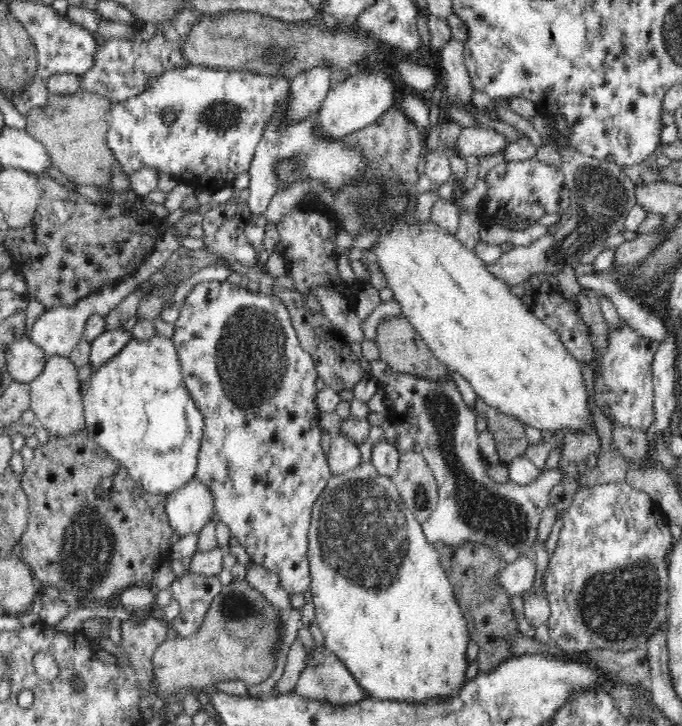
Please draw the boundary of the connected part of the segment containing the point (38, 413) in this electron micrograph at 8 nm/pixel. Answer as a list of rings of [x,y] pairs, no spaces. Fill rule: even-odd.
[[[46,355],[44,371],[33,382],[27,384],[31,398],[30,409],[35,412],[36,423],[43,425],[52,437],[61,438],[84,429],[83,394],[77,378],[77,368],[68,357],[63,355]]]

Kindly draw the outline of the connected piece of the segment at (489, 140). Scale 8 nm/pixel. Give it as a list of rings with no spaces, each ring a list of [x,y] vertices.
[[[466,127],[463,128],[458,136],[454,151],[458,155],[465,156],[486,156],[503,152],[508,144],[508,140],[503,133],[498,133],[491,128]]]

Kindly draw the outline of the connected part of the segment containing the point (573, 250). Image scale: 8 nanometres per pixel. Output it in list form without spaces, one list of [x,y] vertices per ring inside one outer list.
[[[560,142],[558,144],[558,149],[560,149],[560,156],[562,156],[562,161],[560,164],[560,169],[562,171],[562,174],[565,174],[565,180],[567,181],[567,186],[569,187],[569,208],[568,213],[565,216],[564,220],[556,227],[552,228],[550,232],[548,232],[546,235],[542,236],[541,238],[538,238],[535,242],[532,242],[530,246],[515,246],[510,250],[509,252],[503,253],[502,257],[498,258],[494,264],[487,265],[488,271],[492,272],[492,275],[495,275],[496,278],[502,280],[502,282],[506,283],[509,287],[512,287],[514,285],[518,285],[522,282],[524,282],[527,279],[530,279],[533,275],[536,274],[558,274],[558,272],[562,272],[562,270],[566,270],[568,266],[574,266],[575,264],[580,263],[580,259],[582,256],[587,254],[592,248],[598,247],[602,245],[607,238],[610,238],[611,236],[614,236],[620,232],[620,230],[625,230],[624,228],[624,220],[626,220],[626,216],[628,216],[628,212],[630,212],[630,209],[633,206],[636,206],[636,184],[632,181],[632,179],[628,178],[628,175],[624,173],[624,169],[621,166],[618,166],[615,162],[612,161],[603,161],[591,156],[588,156],[586,154],[582,154],[581,152],[578,152],[577,150],[573,150],[571,146],[567,146],[566,144],[563,144],[563,142]]]

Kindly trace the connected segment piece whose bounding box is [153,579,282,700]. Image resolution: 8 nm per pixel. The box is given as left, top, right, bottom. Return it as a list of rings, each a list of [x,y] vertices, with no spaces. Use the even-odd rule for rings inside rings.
[[[246,579],[232,581],[223,585],[221,591],[213,598],[210,608],[204,617],[200,628],[186,638],[173,636],[161,642],[154,651],[154,672],[158,678],[158,688],[162,696],[178,696],[178,688],[196,688],[196,692],[204,686],[213,687],[219,681],[232,681],[235,678],[244,679],[248,687],[260,684],[271,674],[276,666],[274,644],[278,642],[278,612],[275,606],[262,593],[252,588]]]

